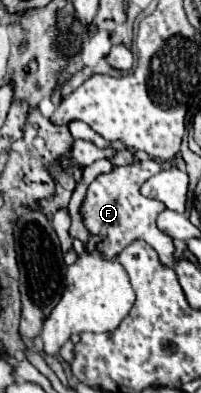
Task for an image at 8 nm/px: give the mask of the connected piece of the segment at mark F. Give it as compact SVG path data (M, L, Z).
M140 160L126 164L126 166L114 166L110 174L100 174L86 192L86 198L80 206L80 214L84 220L86 230L90 236L100 236L98 250L104 258L116 258L130 242L142 238L146 240L160 256L160 262L168 268L174 268L176 256L174 256L174 242L168 234L162 234L156 228L156 216L164 210L164 204L158 200L150 200L140 196L142 182L148 180L148 176L160 172L160 164L156 160Z

